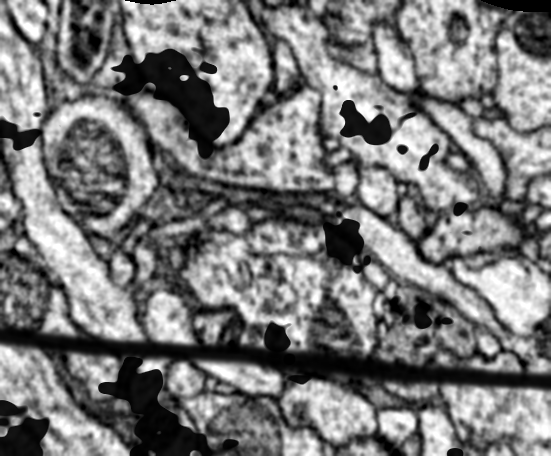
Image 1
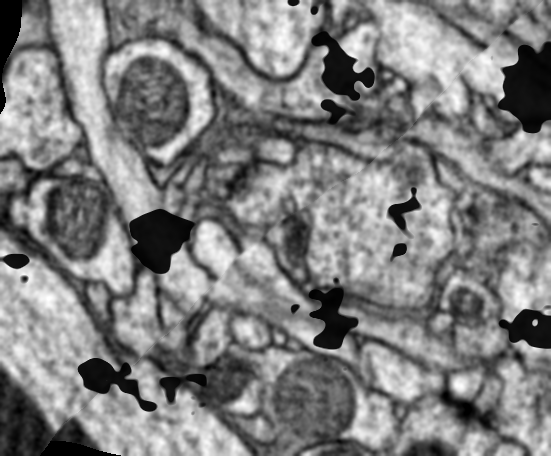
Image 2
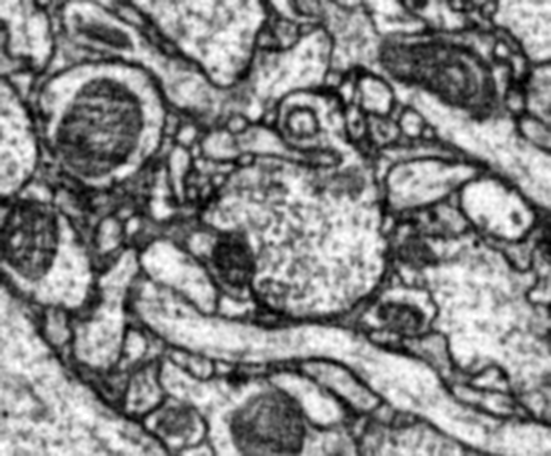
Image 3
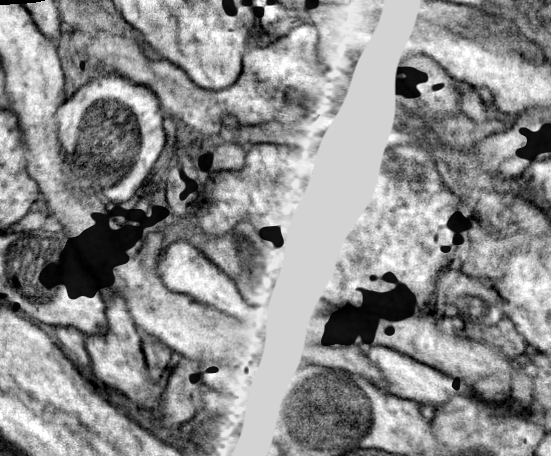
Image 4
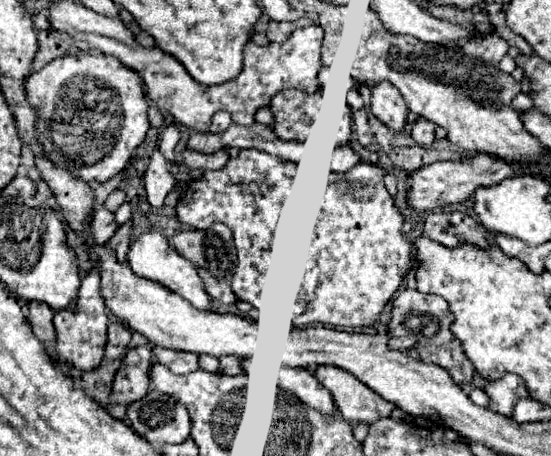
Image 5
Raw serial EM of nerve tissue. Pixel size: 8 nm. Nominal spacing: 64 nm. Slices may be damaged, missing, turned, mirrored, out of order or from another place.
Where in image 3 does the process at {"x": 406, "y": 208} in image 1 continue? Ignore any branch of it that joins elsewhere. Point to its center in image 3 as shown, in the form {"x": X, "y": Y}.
{"x": 412, "y": 125}

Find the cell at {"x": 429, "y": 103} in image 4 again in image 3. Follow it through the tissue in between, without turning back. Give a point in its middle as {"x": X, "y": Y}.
{"x": 377, "y": 97}

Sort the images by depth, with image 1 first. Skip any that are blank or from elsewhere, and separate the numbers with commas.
1, 2, 4, 5, 3

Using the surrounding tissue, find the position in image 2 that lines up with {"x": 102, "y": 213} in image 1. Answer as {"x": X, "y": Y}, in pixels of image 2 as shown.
{"x": 160, "y": 140}

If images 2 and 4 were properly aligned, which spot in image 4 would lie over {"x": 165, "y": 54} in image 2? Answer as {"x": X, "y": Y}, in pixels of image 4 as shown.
{"x": 116, "y": 91}

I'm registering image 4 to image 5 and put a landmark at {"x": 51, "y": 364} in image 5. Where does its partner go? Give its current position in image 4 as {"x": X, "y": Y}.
{"x": 89, "y": 389}

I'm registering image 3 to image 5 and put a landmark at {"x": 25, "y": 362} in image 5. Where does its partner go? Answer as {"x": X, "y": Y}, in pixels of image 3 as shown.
{"x": 42, "y": 367}

